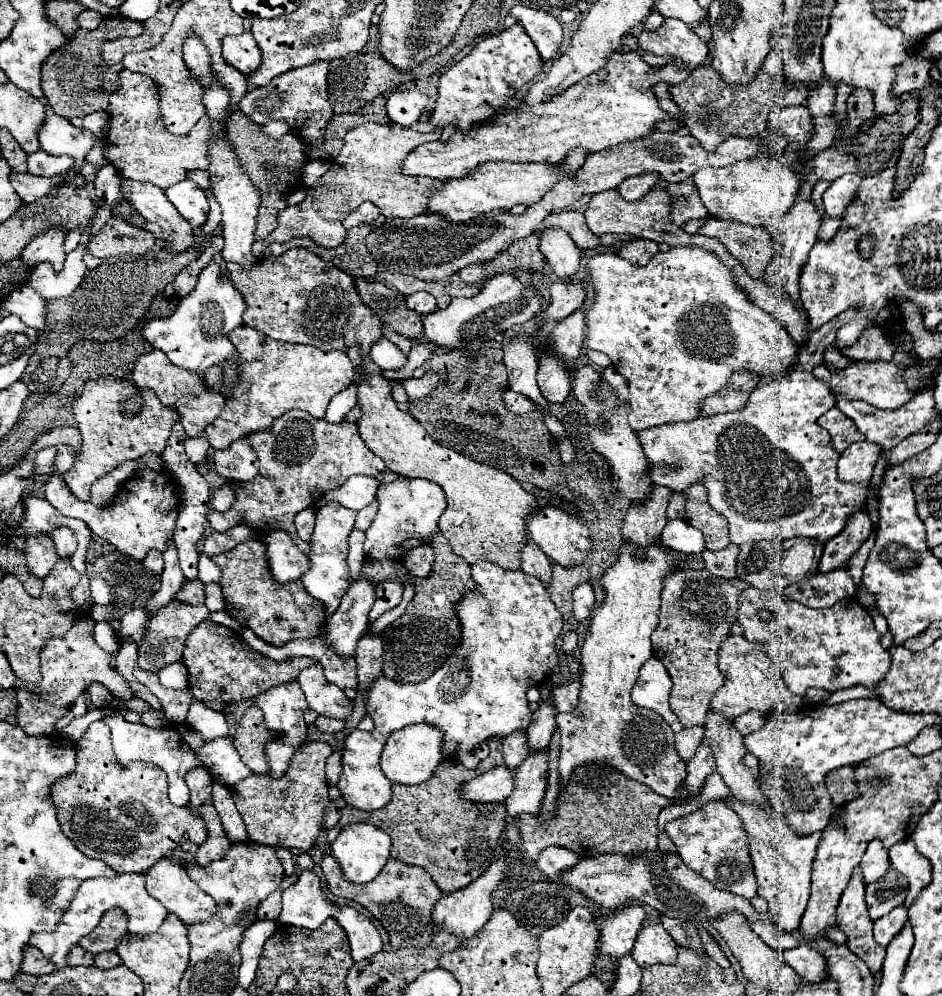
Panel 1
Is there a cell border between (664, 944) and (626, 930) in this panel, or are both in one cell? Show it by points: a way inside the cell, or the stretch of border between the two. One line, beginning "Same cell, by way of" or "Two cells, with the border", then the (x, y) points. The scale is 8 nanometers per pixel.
Two cells, with the border (631, 954), (632, 949), (634, 948), (634, 943), (637, 934), (640, 932), (640, 929), (643, 926)

